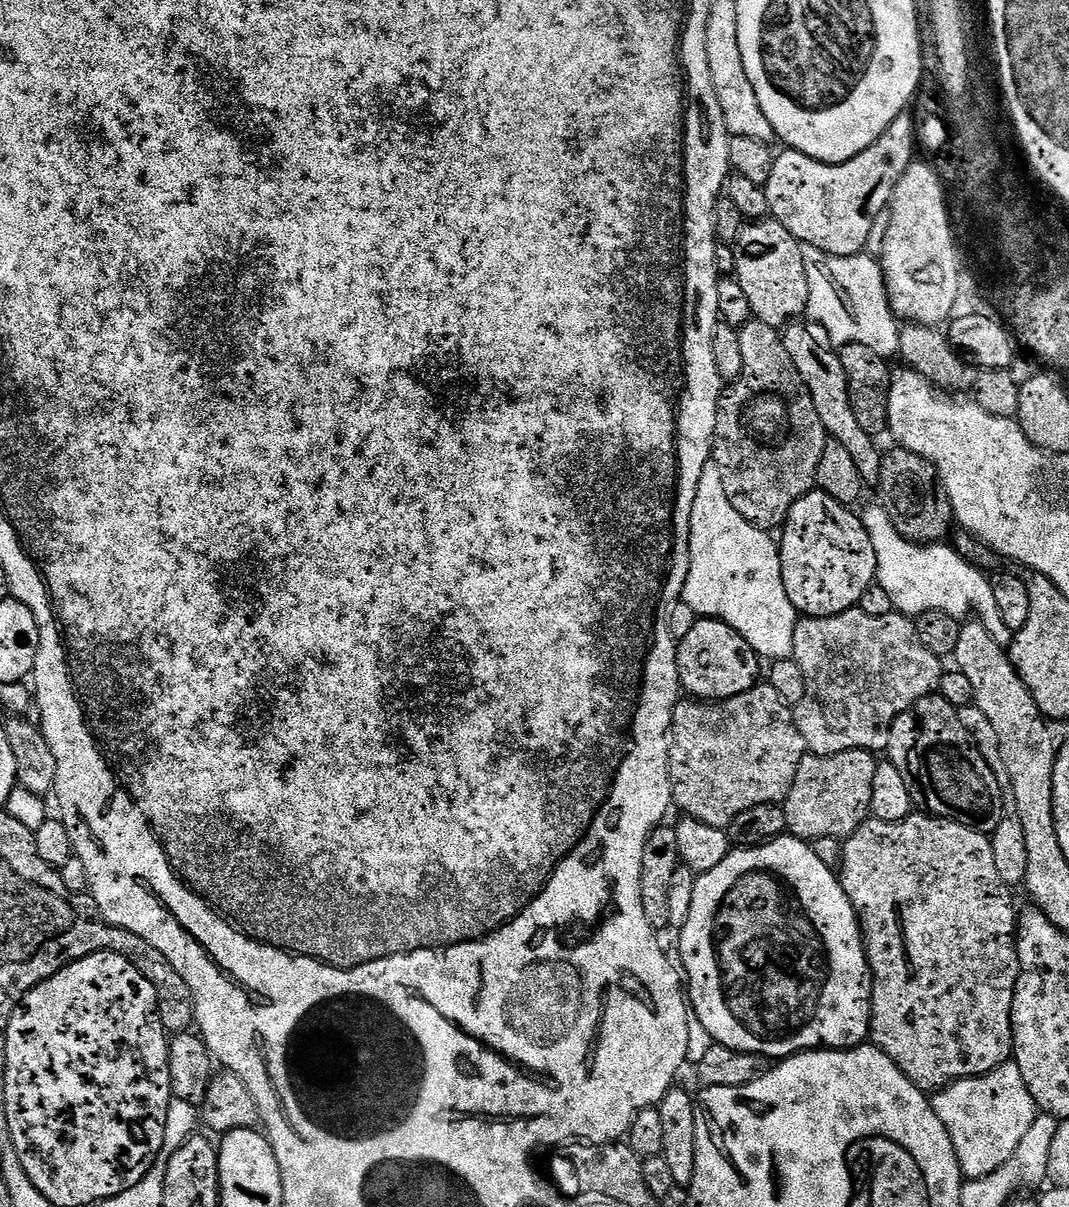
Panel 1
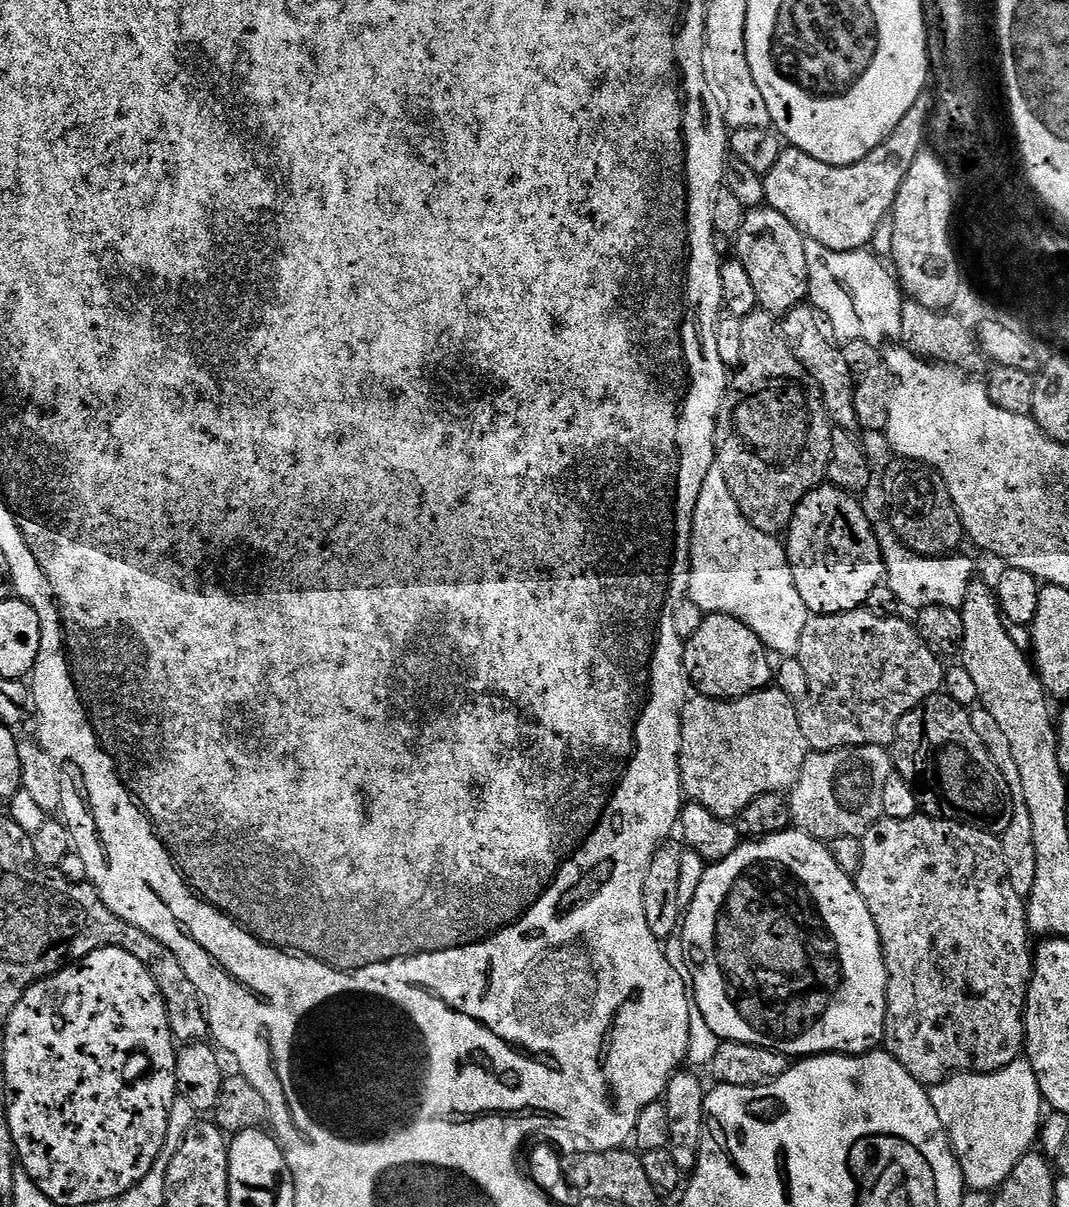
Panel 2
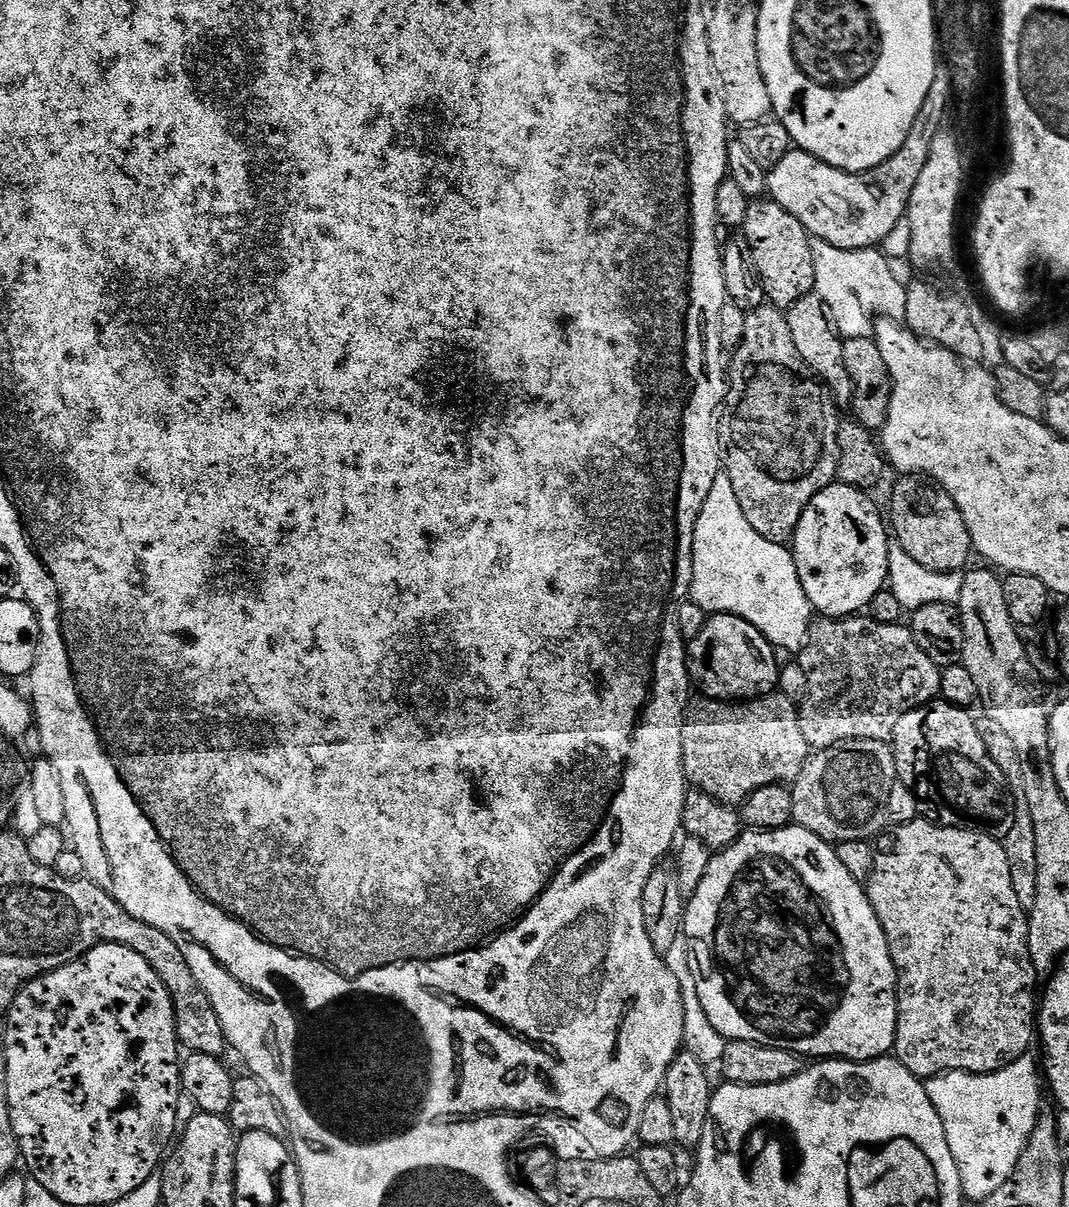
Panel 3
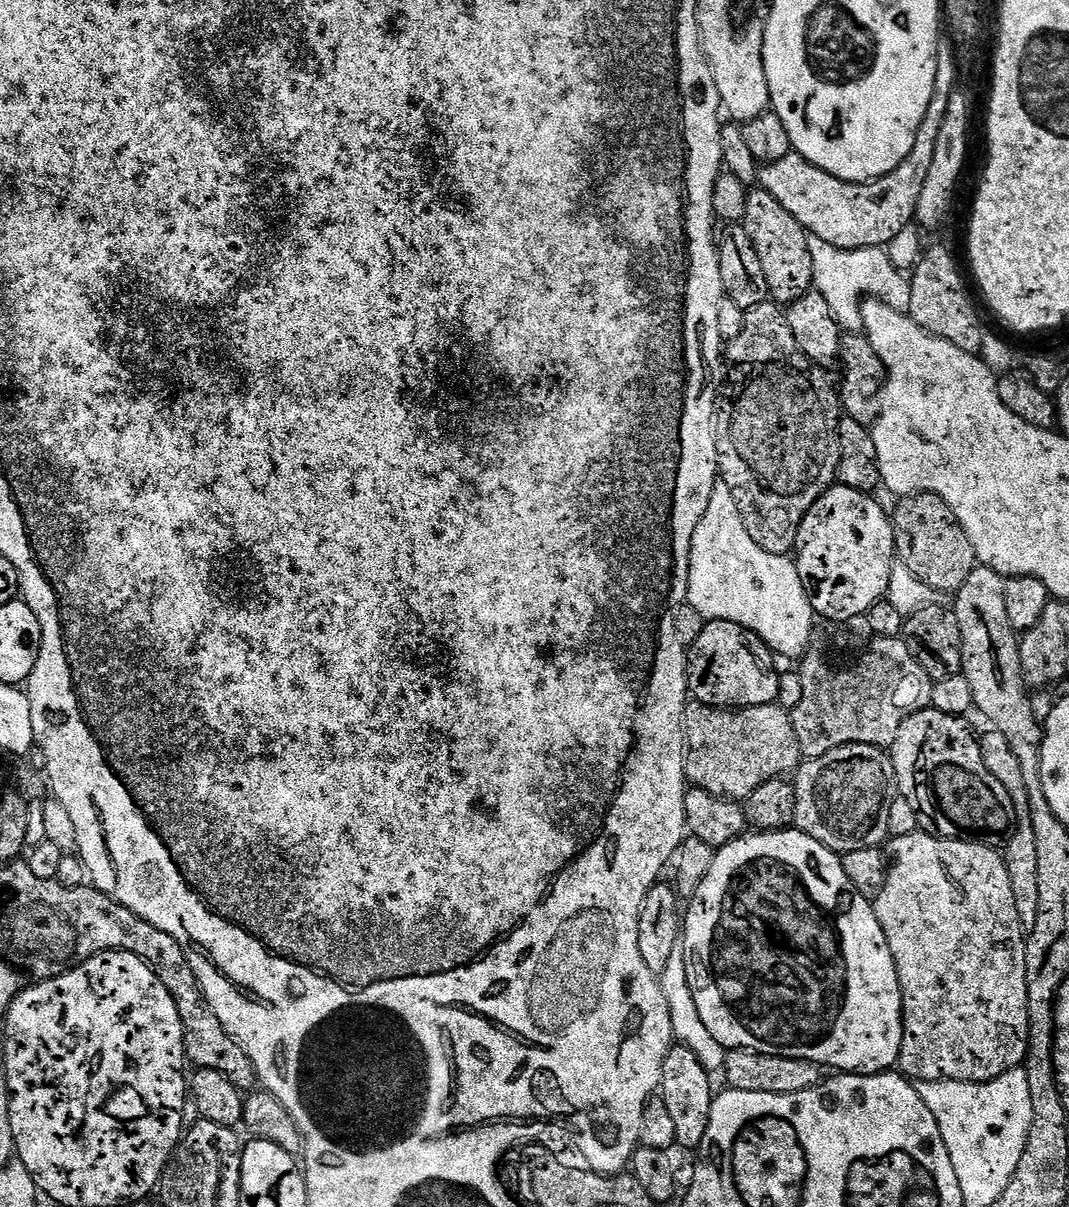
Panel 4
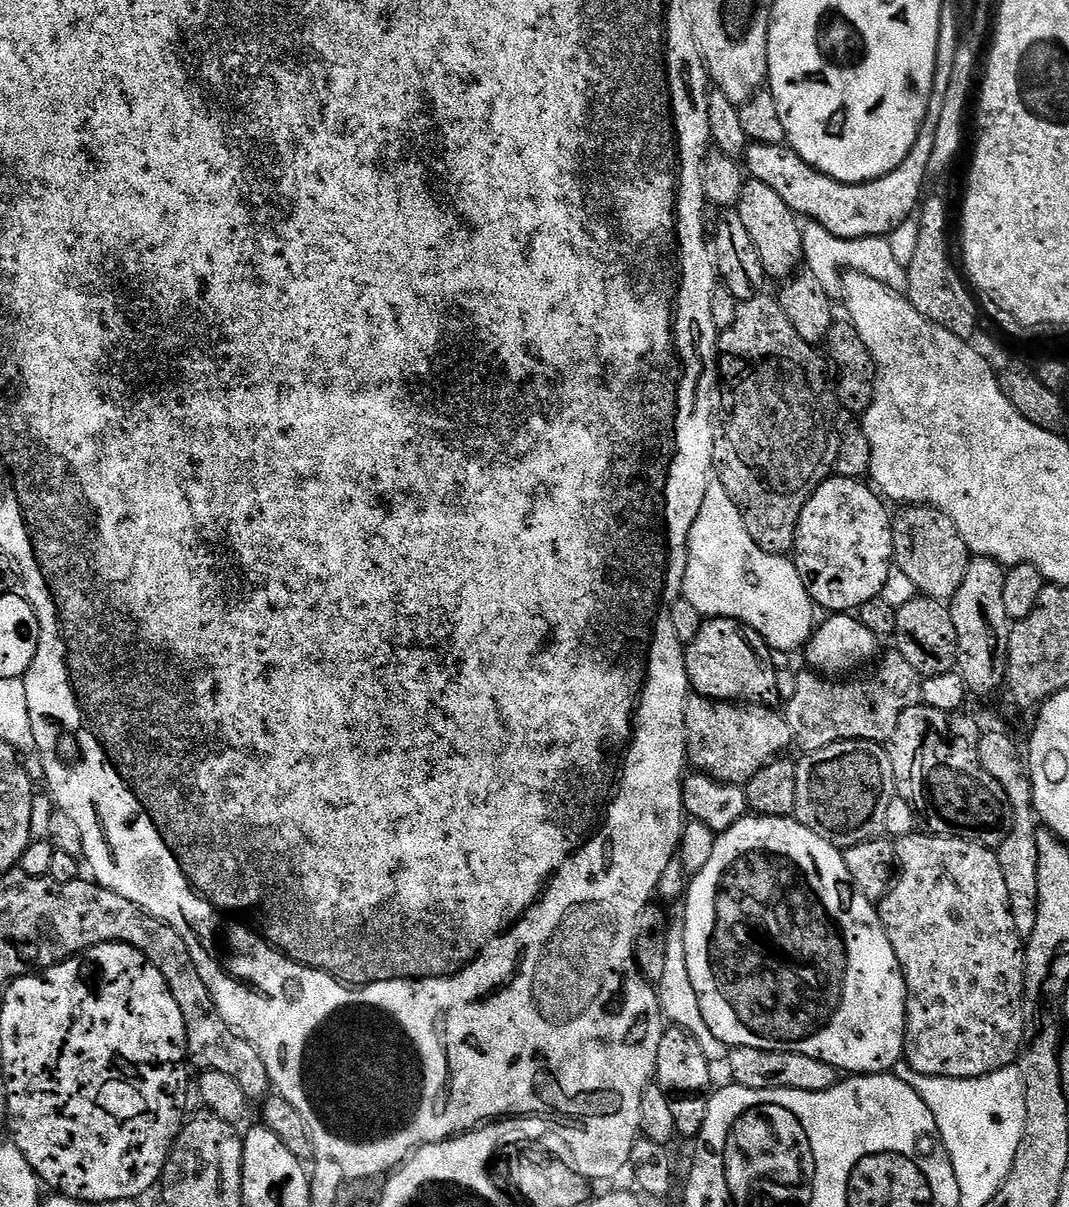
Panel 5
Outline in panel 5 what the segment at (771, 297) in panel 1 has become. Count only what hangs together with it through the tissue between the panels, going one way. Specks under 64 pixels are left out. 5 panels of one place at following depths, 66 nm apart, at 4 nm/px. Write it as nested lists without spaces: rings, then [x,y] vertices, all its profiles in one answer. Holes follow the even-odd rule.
[[[749,179],[745,183],[738,211],[742,218],[742,226],[746,226],[769,277],[791,277],[805,263],[804,230],[801,221],[792,208],[786,206],[782,198],[778,198],[777,192],[766,186],[766,182]]]

